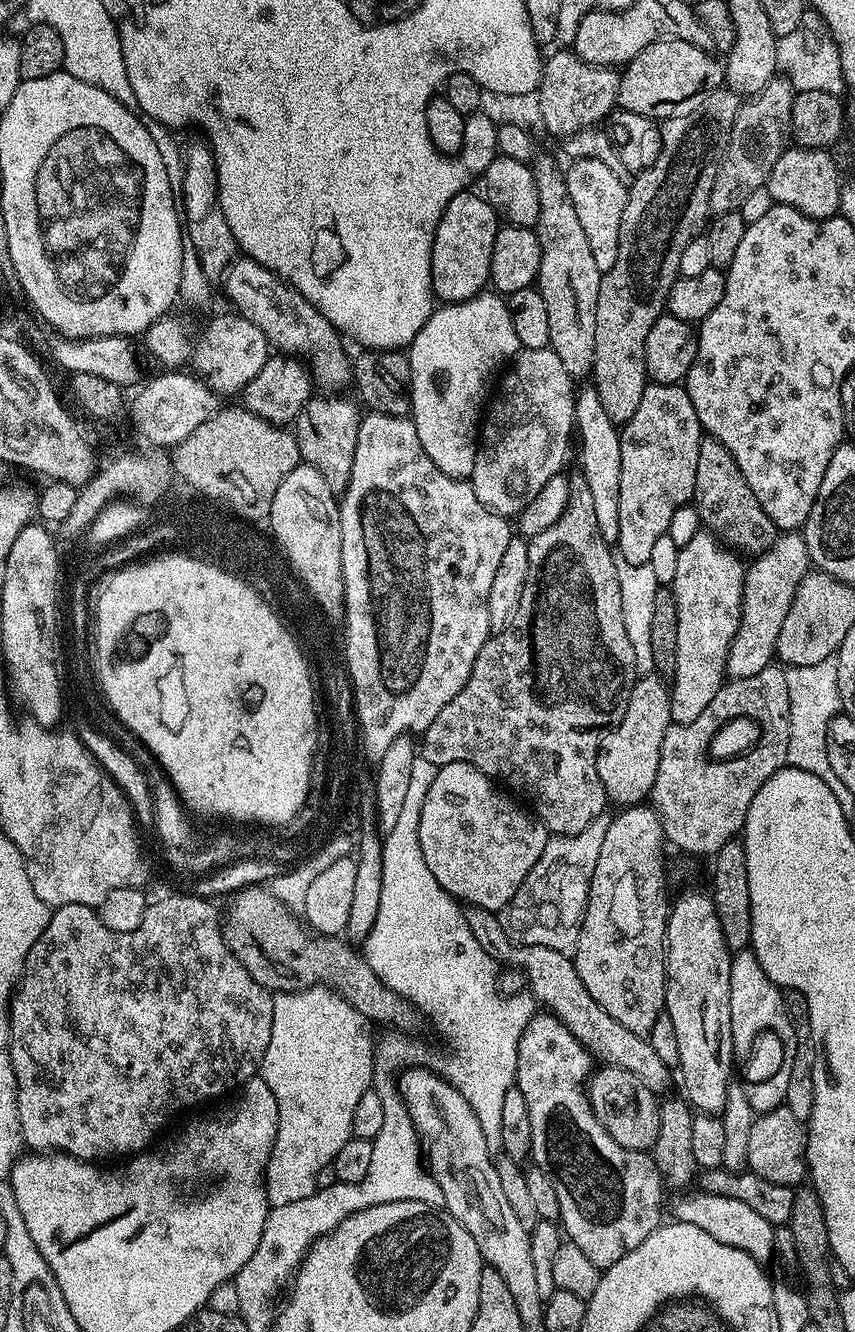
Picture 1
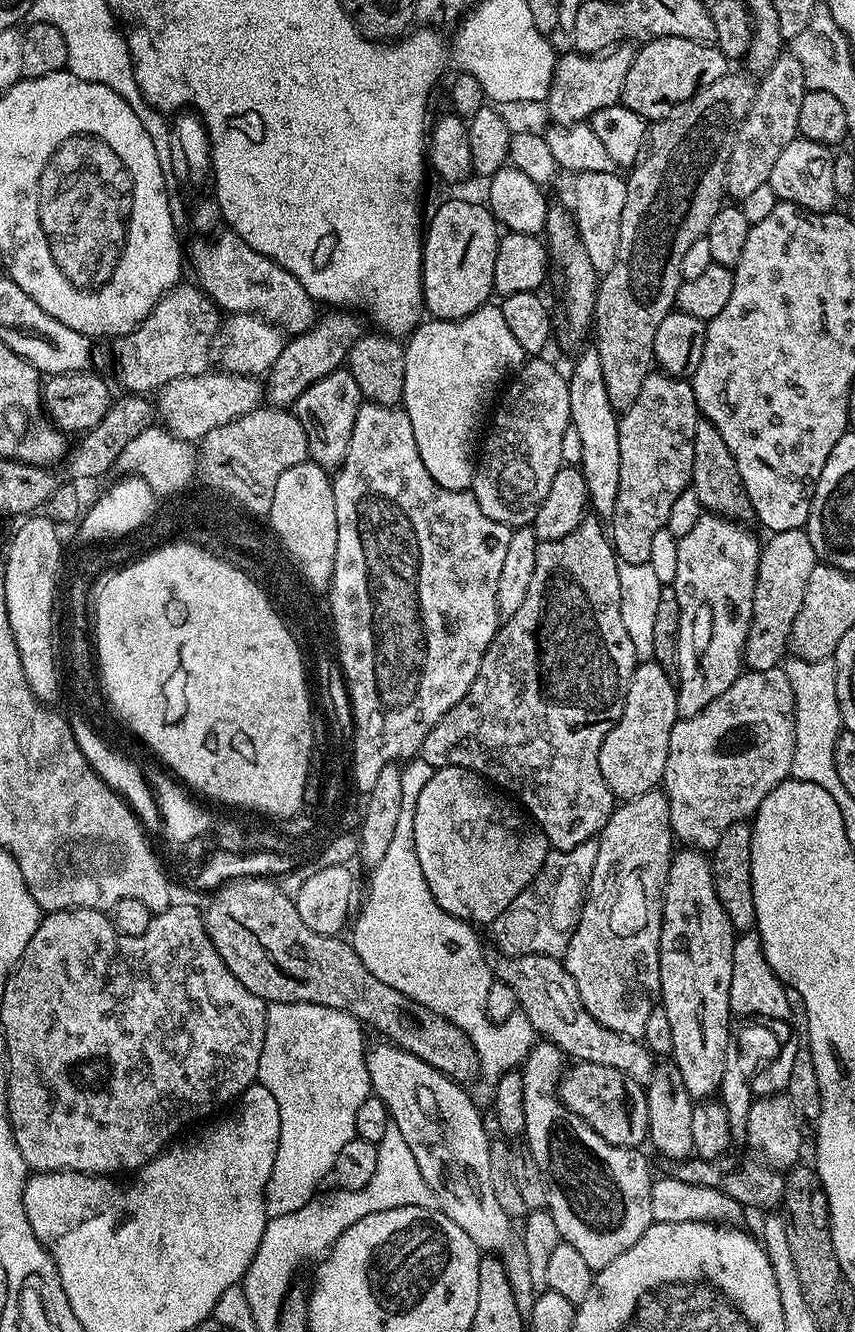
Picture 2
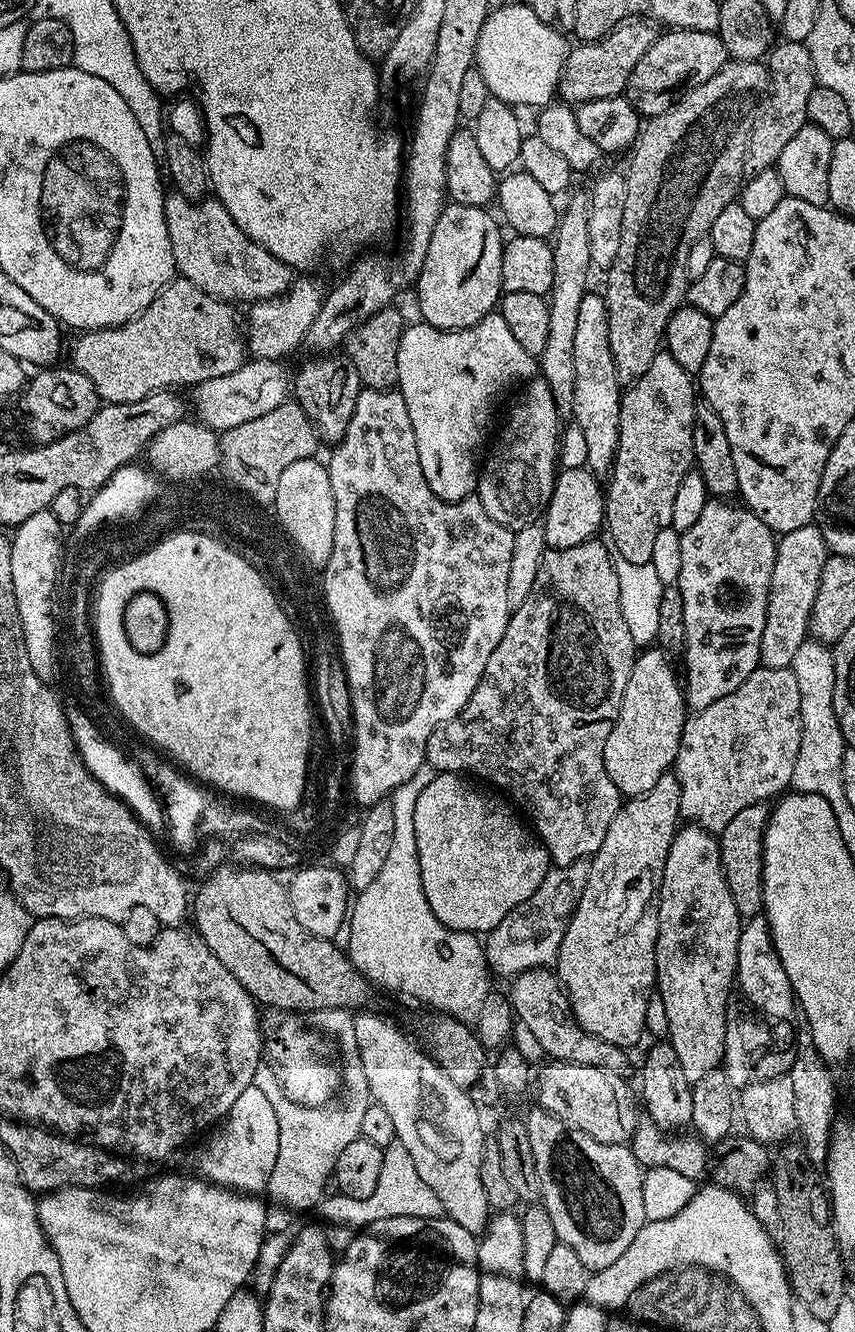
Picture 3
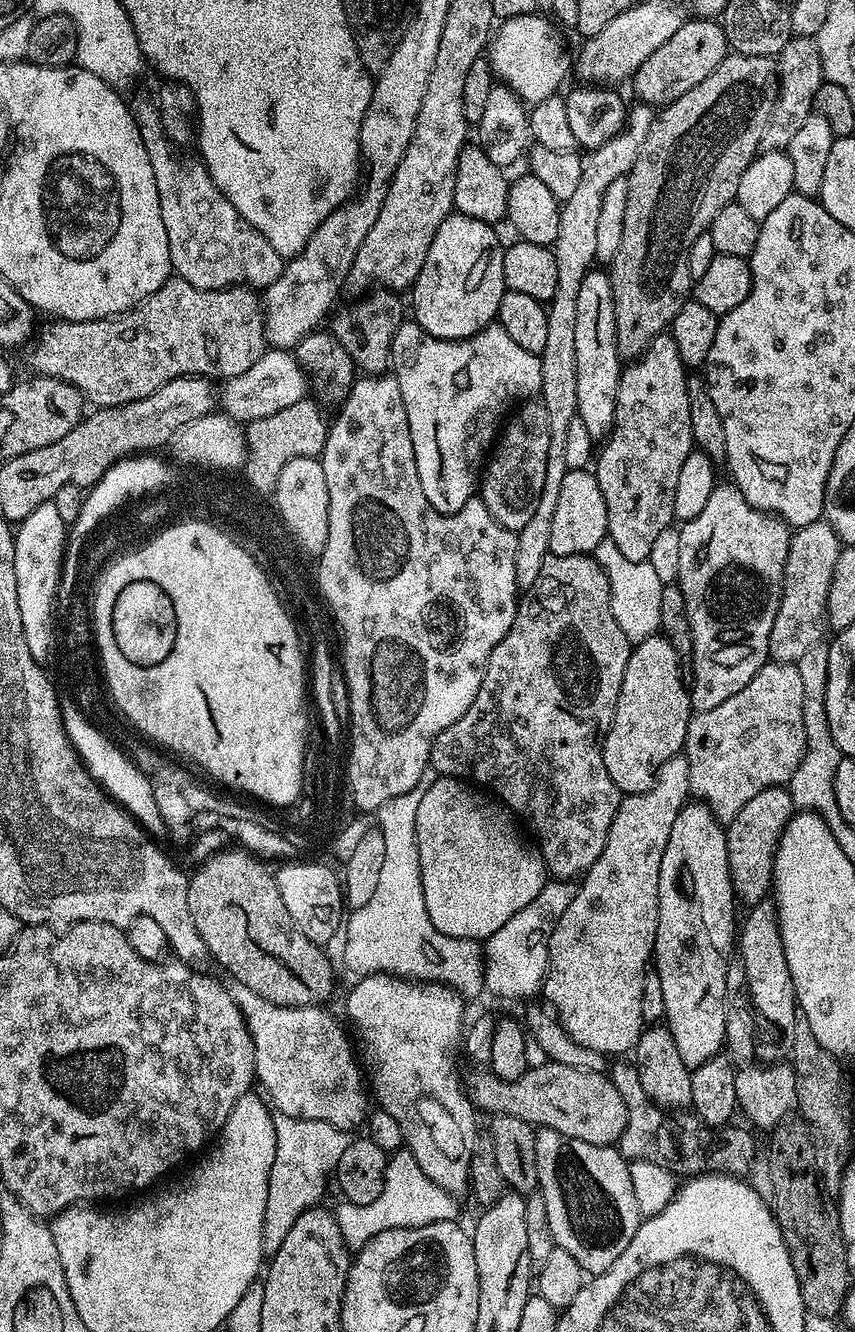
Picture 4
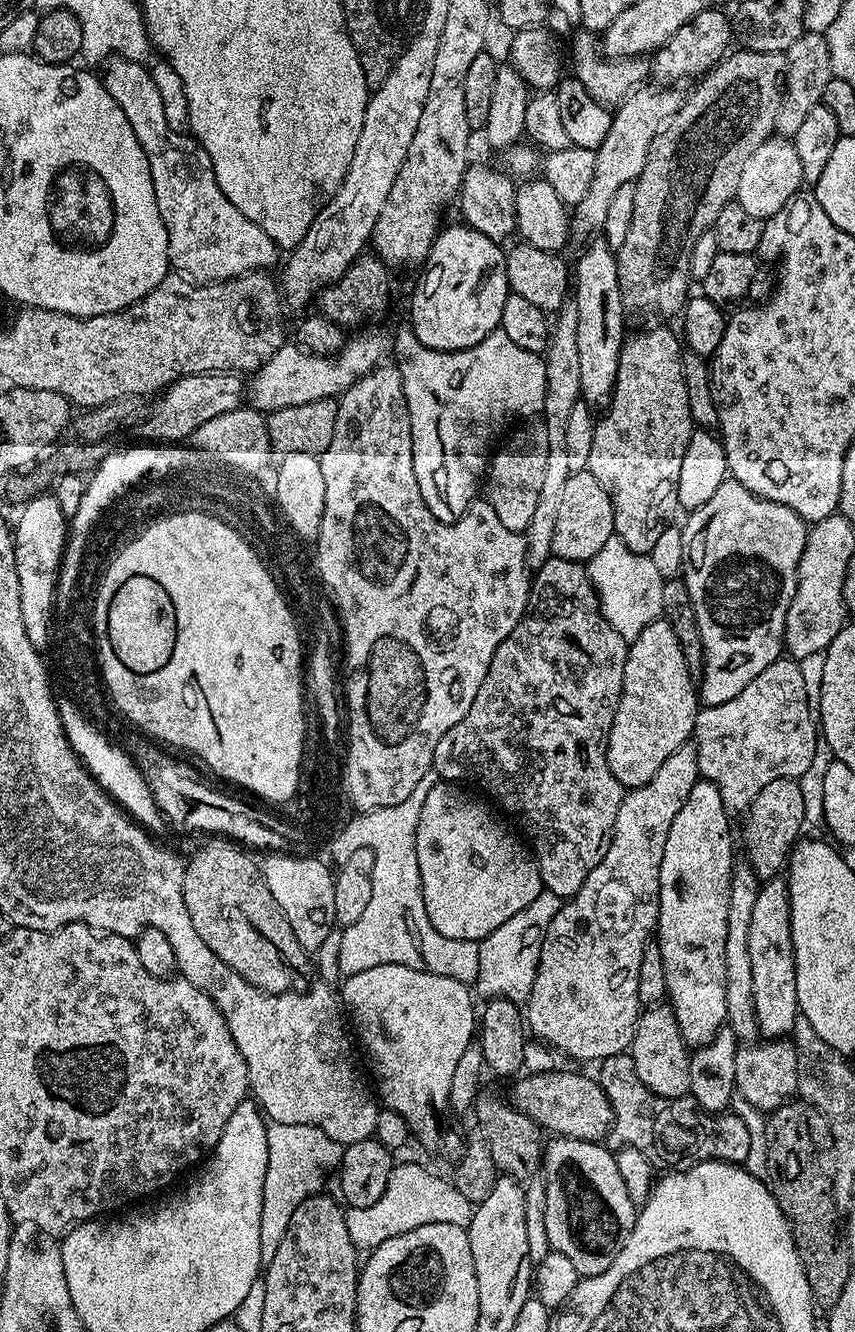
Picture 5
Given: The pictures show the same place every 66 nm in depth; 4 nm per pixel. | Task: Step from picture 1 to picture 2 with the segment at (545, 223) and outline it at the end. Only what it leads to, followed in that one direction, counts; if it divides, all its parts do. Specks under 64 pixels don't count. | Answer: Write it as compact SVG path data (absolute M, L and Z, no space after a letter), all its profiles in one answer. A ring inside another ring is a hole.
M556 203L549 207L542 236L546 241L551 267L560 271L560 276L564 279L564 288L568 291L568 301L564 304L564 336L570 343L576 344L587 332L589 335L594 324L598 273L594 266L590 266L586 246L582 246L580 241L575 215L565 205L564 208Z

